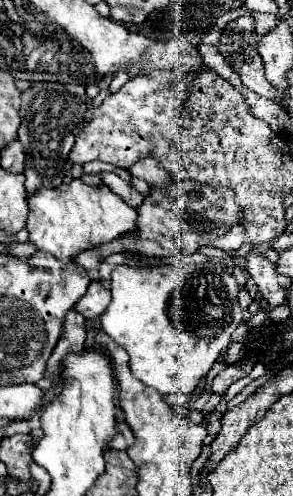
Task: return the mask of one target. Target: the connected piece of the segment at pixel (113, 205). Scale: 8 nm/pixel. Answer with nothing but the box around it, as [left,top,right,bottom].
[26,179,138,263]

